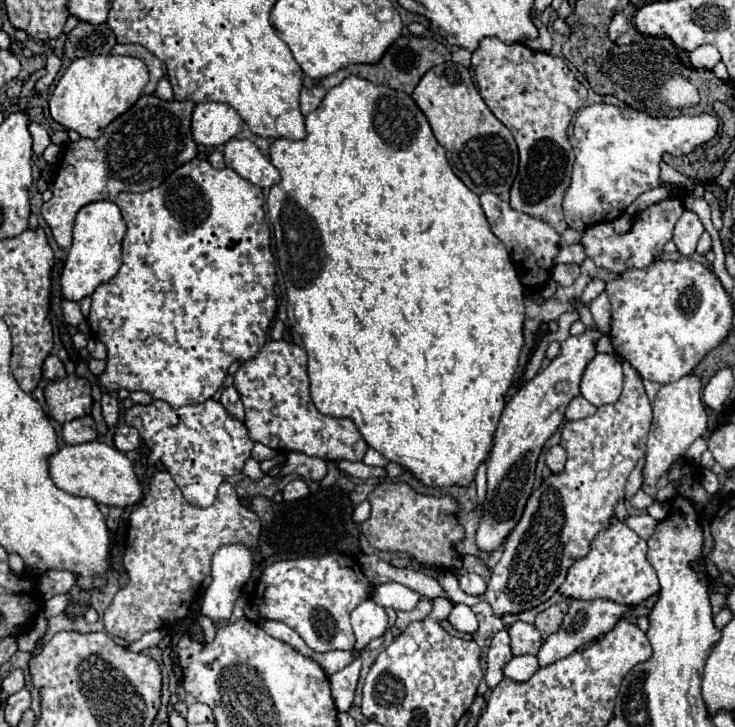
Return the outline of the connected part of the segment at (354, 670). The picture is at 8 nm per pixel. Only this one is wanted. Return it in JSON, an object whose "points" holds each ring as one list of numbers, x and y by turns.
{"points":[[361,658,352,661,350,665,346,665,342,671,334,673,330,677,330,685,332,685,332,699,336,703,338,711,348,711,354,699,357,683,362,668]]}

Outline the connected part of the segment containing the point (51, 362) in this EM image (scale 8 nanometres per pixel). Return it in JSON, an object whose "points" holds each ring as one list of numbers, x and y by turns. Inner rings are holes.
{"points":[[56,355,46,357,42,371,44,371,44,377,50,379,50,381,52,381,52,379,64,379,64,377,68,375,66,369,64,369,64,365,62,365,62,361,60,361]]}

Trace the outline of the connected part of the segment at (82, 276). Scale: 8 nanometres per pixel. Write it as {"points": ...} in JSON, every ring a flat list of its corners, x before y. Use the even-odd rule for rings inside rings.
{"points":[[96,201,84,205,76,215,74,241,68,251,64,271,62,271,62,295,68,301,80,301,90,297,98,285,108,283,120,269,120,245,126,231,120,209,112,201]]}

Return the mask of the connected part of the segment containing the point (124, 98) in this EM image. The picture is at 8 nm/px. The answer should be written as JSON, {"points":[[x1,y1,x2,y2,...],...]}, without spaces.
{"points":[[90,55,74,59,50,95,50,115,66,131,76,131,80,137,96,139,116,117,140,99,146,83,148,67,136,57]]}

